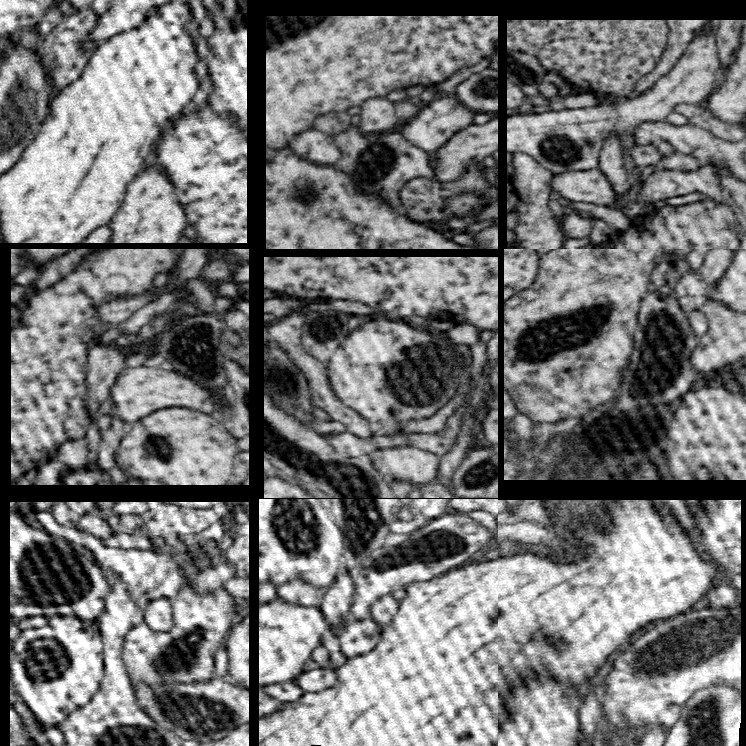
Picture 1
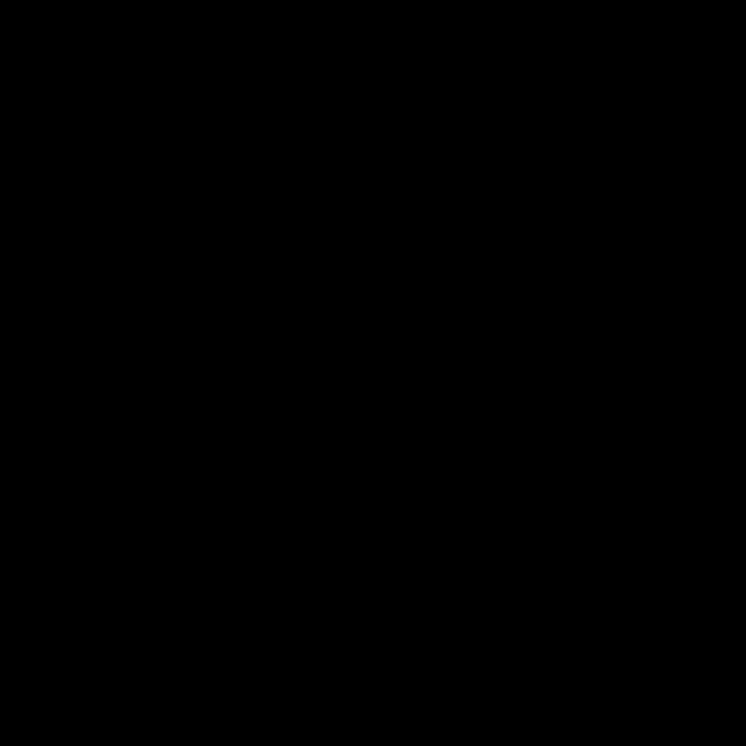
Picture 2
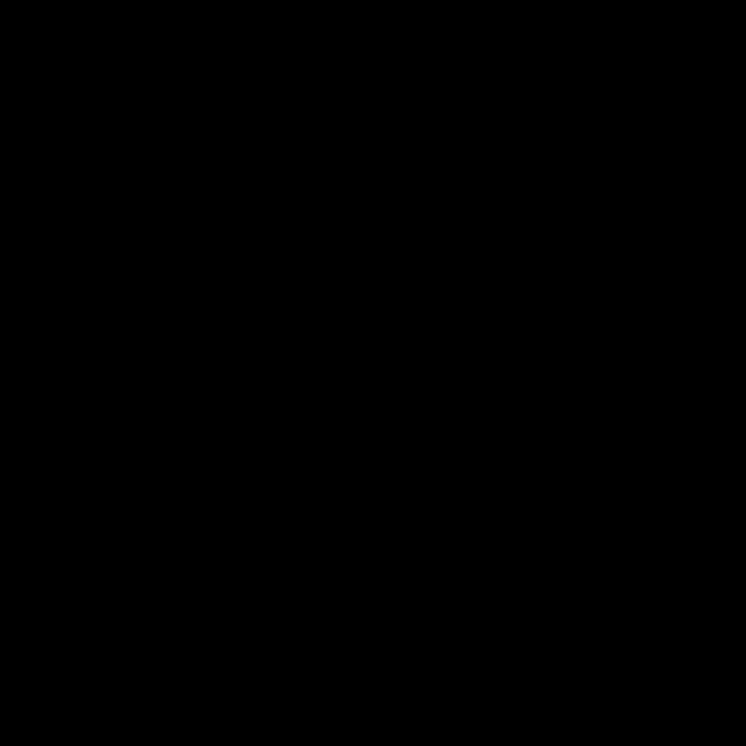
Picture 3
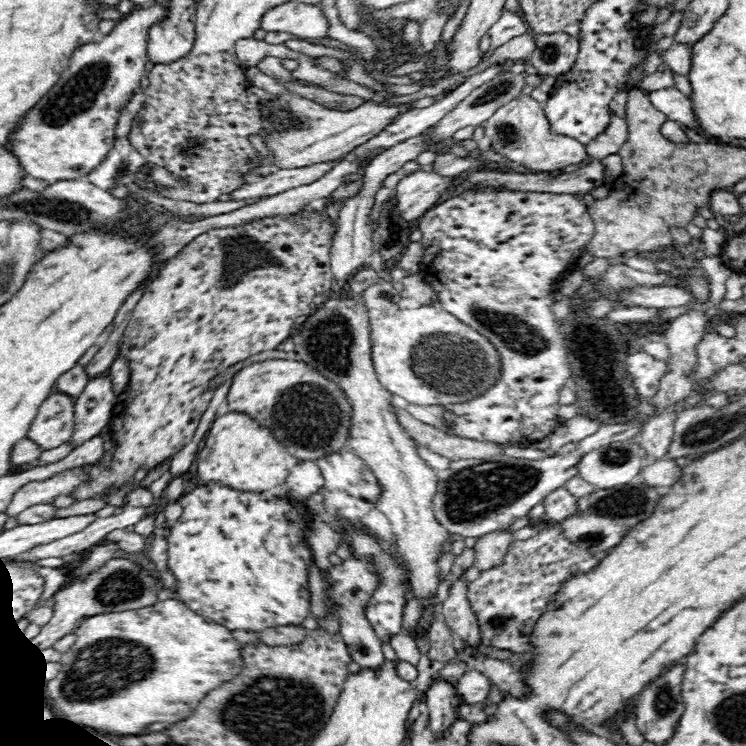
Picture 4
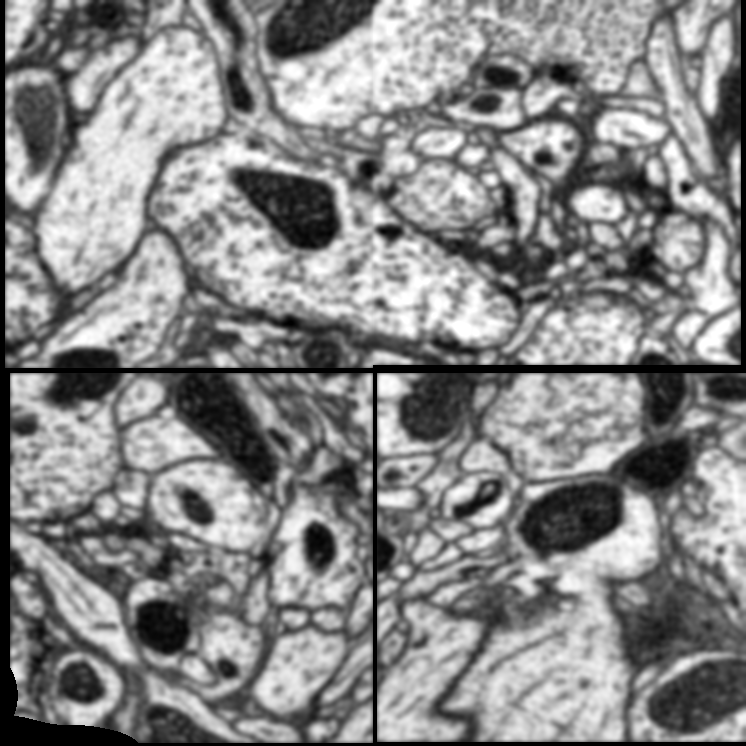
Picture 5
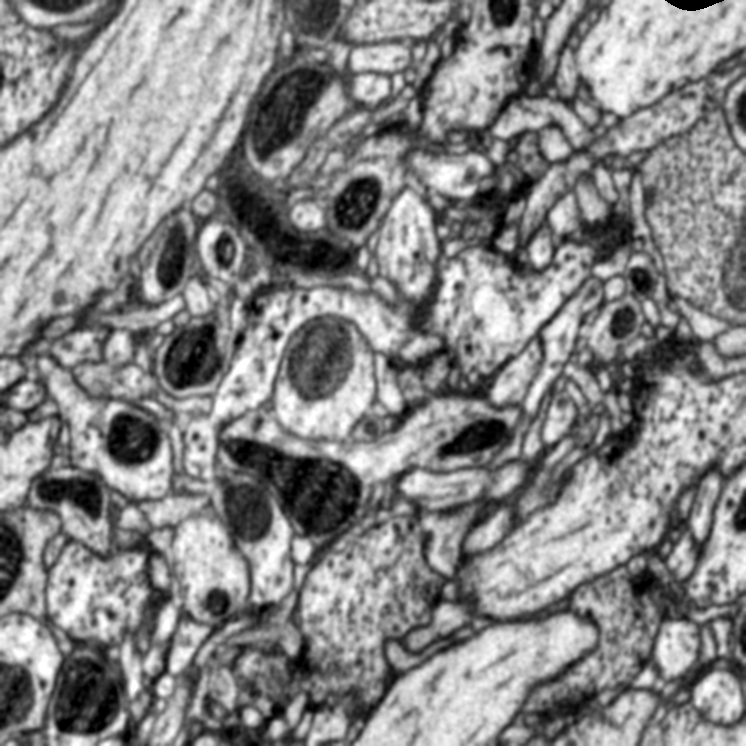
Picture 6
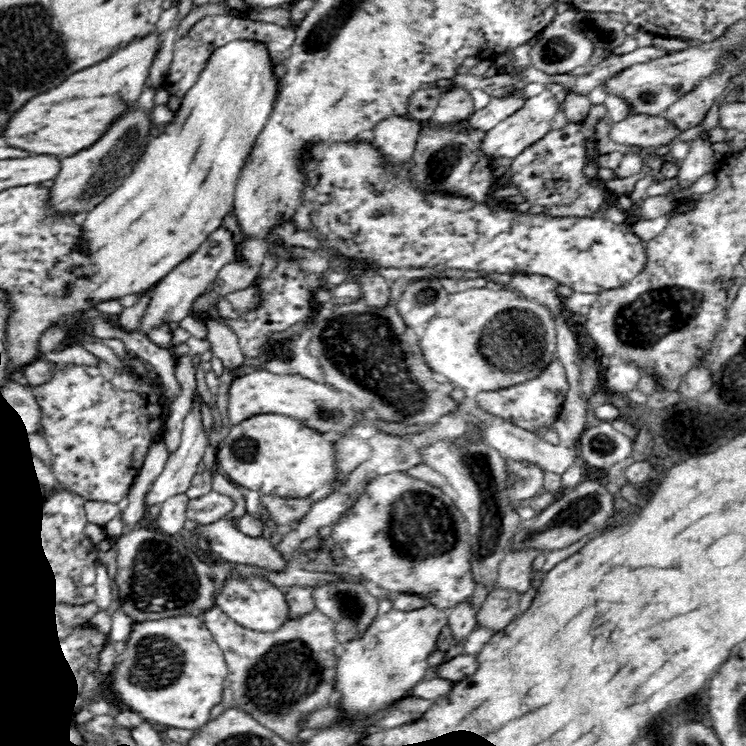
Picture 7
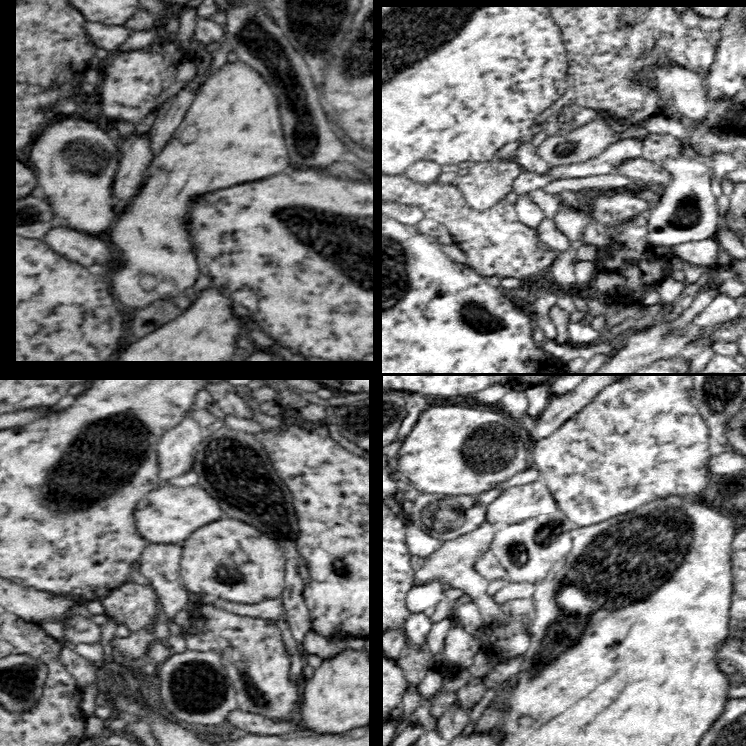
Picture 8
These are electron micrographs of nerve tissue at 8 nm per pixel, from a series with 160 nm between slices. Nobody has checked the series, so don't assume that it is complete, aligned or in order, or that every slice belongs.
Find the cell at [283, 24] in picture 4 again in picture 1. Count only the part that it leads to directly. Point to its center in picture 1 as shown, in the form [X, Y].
[131, 2]

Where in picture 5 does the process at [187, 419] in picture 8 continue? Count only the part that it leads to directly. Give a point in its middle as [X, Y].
[147, 393]

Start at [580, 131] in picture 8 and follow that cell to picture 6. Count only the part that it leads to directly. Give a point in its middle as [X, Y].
[621, 319]

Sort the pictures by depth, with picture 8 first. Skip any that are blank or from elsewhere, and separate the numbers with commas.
8, 5, 1, 7, 6, 4

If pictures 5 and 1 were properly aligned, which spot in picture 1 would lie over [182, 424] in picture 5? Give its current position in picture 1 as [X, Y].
[158, 376]

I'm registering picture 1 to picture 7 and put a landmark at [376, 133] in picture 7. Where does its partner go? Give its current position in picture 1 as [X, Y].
[293, 157]

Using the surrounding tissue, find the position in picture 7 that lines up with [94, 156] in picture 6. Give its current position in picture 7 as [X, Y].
[695, 583]

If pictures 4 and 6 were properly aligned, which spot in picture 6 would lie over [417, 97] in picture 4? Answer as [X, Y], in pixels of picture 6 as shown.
[612, 419]

